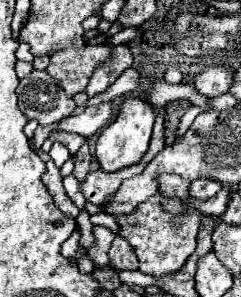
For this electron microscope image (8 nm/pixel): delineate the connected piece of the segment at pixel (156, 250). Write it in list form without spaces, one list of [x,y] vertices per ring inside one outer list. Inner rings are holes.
[[[163,175],[163,177],[159,177],[159,183],[161,183],[161,189],[157,195],[139,203],[133,215],[117,219],[117,223],[121,225],[119,235],[125,237],[133,245],[137,259],[139,259],[139,269],[153,277],[163,277],[163,275],[179,271],[183,267],[183,263],[187,261],[187,257],[195,251],[195,239],[197,239],[197,231],[199,231],[199,213],[185,213],[181,217],[175,217],[161,209],[163,197],[181,197],[181,199],[189,197],[191,183],[187,179],[175,177],[175,175]],[[177,219],[181,219],[179,229],[173,227],[173,221],[177,221]]]

